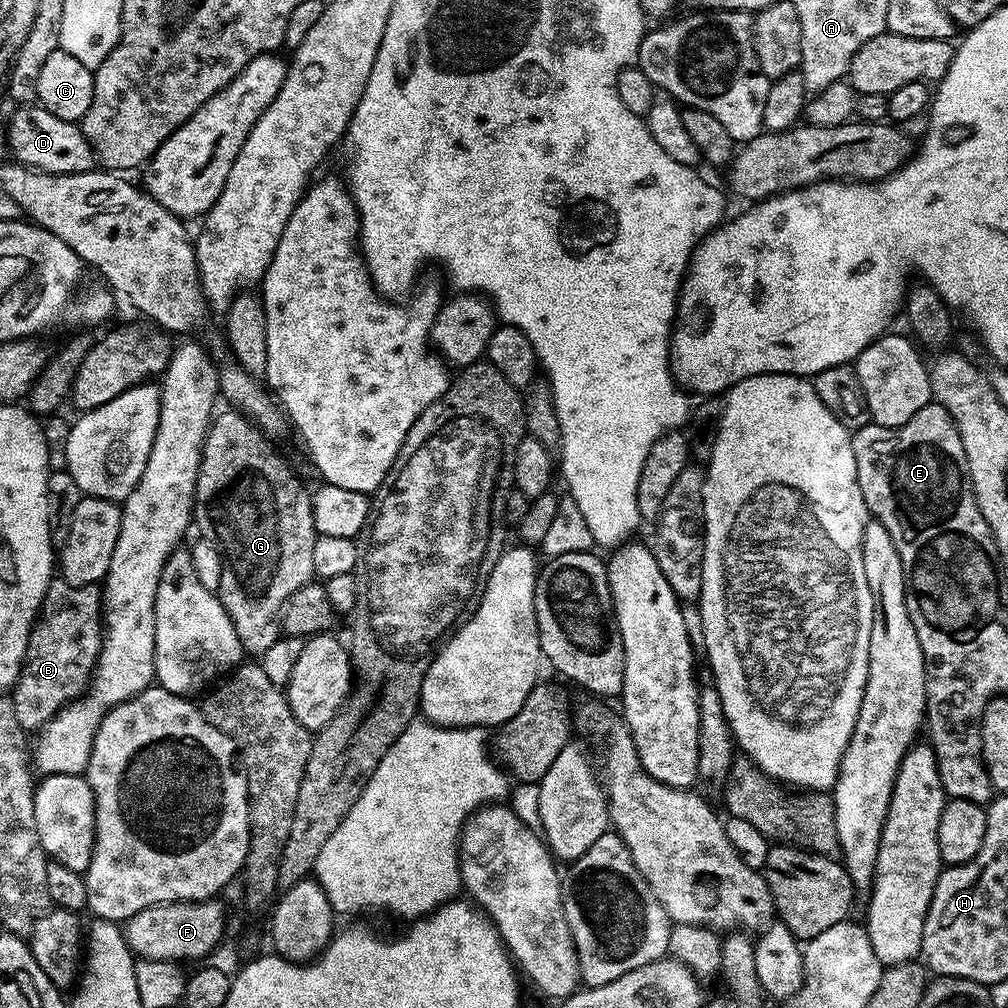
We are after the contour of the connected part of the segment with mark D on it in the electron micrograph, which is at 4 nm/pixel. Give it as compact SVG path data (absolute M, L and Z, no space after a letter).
M20 106L15 109L12 121L7 121L7 151L17 164L37 168L40 172L54 174L74 174L91 172L98 161L90 142L86 142L79 123L63 120L50 110L39 106Z

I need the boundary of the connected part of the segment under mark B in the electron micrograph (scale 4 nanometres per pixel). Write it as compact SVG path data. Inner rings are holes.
M53 578L48 583L36 623L32 625L16 687L10 693L18 726L22 726L25 733L32 734L43 728L54 714L88 691L103 641L101 589L95 584L74 586L63 578Z

